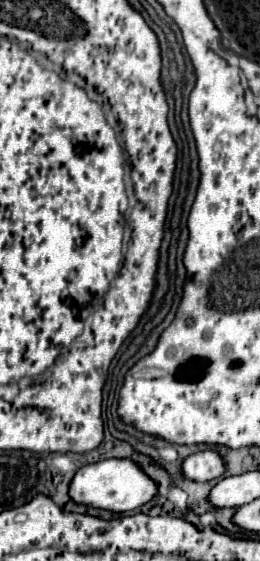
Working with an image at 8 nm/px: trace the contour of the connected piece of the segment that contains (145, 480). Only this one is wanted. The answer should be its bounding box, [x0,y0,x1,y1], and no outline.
[70,458,158,512]

